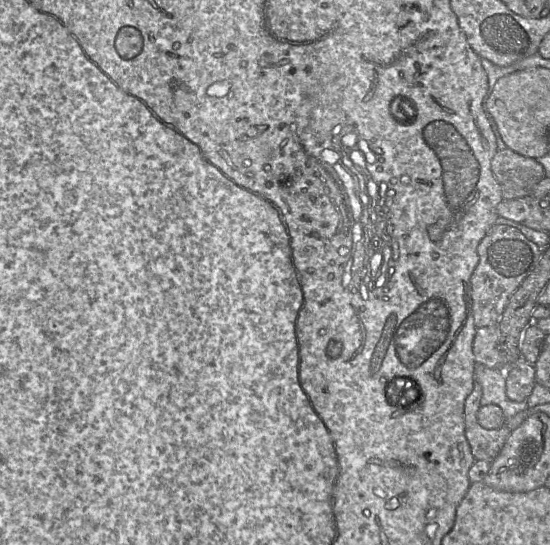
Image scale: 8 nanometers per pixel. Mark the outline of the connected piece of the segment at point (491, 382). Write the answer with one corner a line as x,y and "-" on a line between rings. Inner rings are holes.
478,362
475,363
475,382
482,387
481,405
497,405
506,420
511,419
517,413
529,408
526,400
515,402
506,395
505,369
490,368

